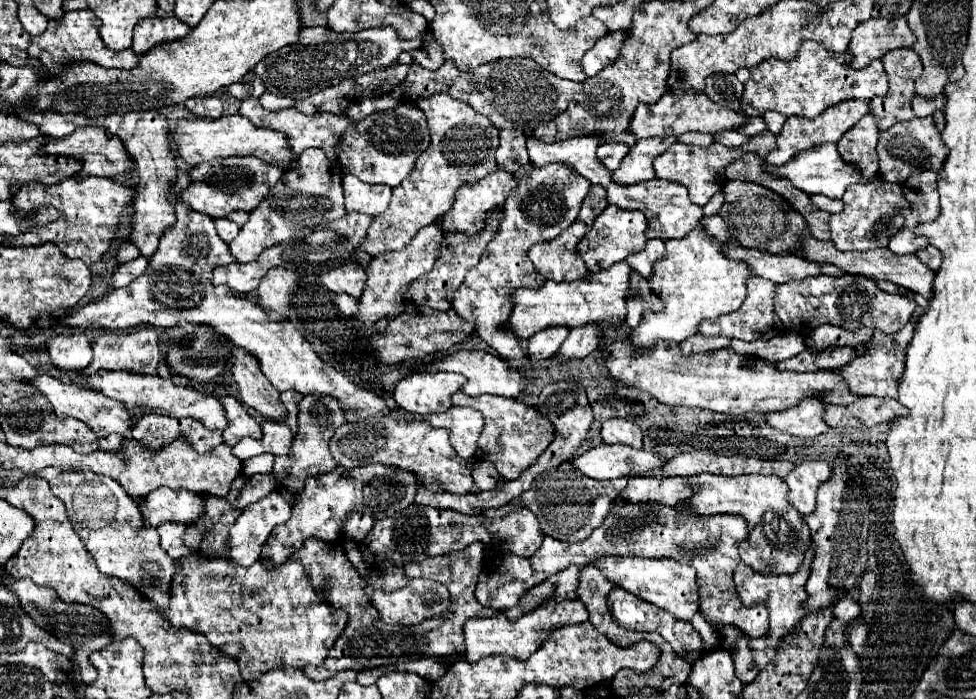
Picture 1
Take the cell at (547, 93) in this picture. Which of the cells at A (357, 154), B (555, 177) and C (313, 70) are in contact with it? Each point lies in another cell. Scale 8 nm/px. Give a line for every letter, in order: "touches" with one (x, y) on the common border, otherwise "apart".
A: touches (409, 103)
B: apart
C: touches (426, 67)

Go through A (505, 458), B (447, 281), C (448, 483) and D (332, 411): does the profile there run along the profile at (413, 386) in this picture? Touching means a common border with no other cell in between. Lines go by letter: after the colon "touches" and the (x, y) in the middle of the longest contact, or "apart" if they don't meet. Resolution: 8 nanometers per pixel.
A: touches (452, 395)
B: apart
C: touches (405, 409)
D: apart

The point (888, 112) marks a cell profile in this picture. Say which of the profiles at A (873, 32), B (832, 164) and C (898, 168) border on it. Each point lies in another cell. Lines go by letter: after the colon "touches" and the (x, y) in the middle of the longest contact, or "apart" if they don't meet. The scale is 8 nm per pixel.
A: touches (894, 48)
B: apart
C: touches (897, 122)

